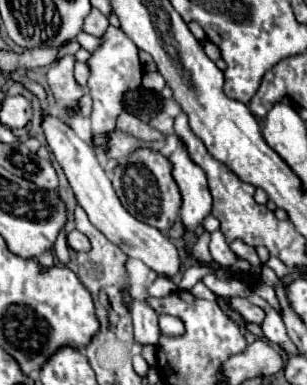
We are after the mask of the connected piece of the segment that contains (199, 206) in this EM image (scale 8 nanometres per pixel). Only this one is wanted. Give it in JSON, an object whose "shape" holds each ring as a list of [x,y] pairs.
{"shape":[[[181,142],[179,148],[169,156],[169,160],[173,164],[173,178],[183,196],[181,224],[187,232],[193,232],[211,214],[213,198],[207,188],[207,178],[203,170],[189,158]]]}

